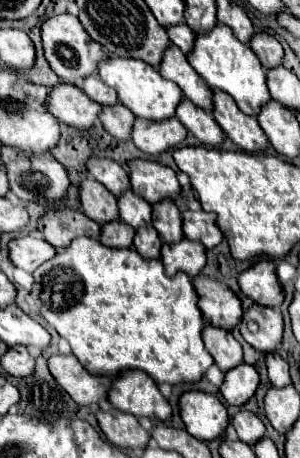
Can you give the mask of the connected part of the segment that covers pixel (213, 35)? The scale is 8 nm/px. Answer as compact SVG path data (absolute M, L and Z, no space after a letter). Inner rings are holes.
M216 24L212 30L198 34L196 46L188 54L188 60L210 88L220 88L228 92L238 104L238 108L248 116L258 116L256 112L260 112L260 108L270 100L270 92L266 86L266 70L262 68L250 46L240 42L226 24Z

